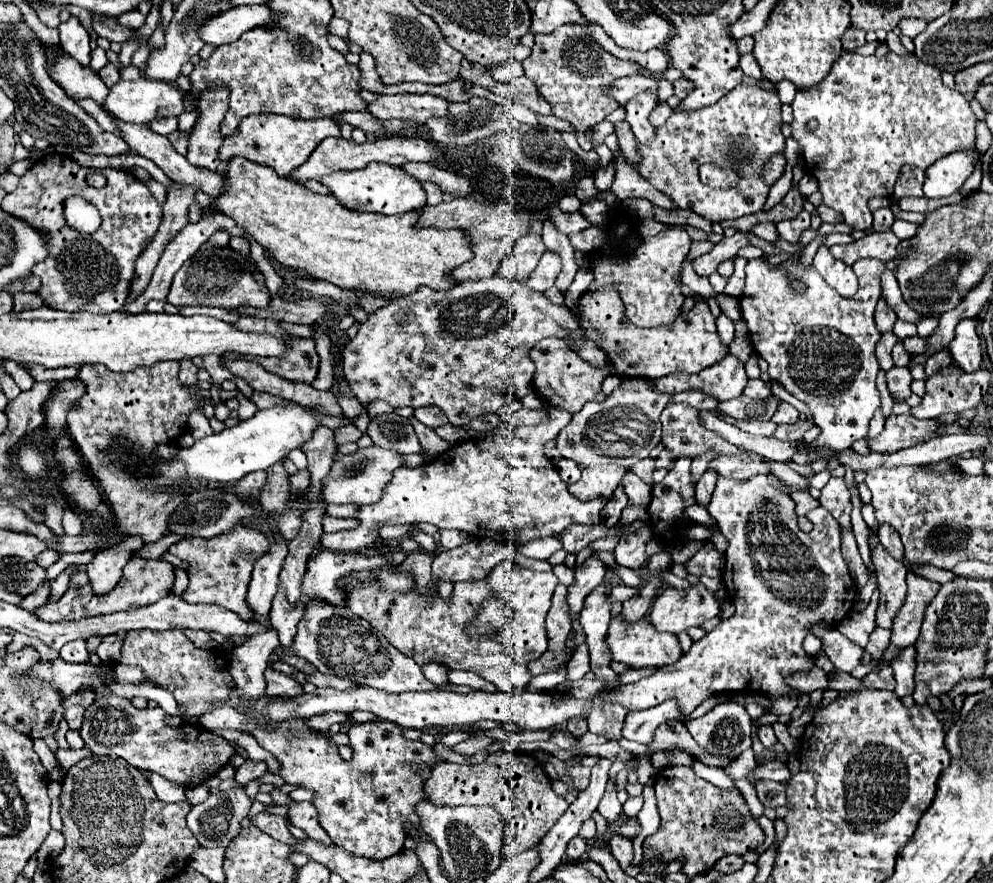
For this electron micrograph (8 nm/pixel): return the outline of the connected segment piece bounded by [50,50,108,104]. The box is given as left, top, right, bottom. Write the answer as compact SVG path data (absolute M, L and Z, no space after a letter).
M58 50L58 64L50 70L50 76L74 100L92 98L98 104L102 104L108 94L106 84L100 80L96 72L92 72L90 68L78 66L78 62L72 62L72 58L66 58L62 50Z

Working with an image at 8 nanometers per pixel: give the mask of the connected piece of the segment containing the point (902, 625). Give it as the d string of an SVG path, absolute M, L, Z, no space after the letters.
M908 572L906 600L894 618L890 644L884 650L884 654L878 658L878 662L874 664L874 670L878 670L880 666L890 666L906 646L916 644L916 640L920 636L924 610L930 604L930 598L934 598L934 594L938 592L938 588L940 588L940 584L920 578L914 572Z

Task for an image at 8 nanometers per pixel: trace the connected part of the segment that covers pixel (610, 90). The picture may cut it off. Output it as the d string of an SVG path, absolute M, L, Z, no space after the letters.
M634 74L634 76L624 76L614 80L612 84L606 86L606 94L610 98L614 98L618 104L626 104L630 98L634 98L634 94L638 94L638 90L658 90L658 84L654 78L650 76L642 76L642 74Z

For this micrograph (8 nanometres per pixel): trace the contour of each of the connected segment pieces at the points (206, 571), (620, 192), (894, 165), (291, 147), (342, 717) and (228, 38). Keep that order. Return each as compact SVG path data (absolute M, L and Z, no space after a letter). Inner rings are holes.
M238 526L238 530L222 534L222 538L216 538L214 542L202 542L202 538L184 538L172 544L168 552L190 564L190 584L182 594L188 604L216 604L236 612L240 618L254 616L246 606L246 590L250 584L254 562L268 552L268 540L264 534L246 526Z
M621 149L618 150L616 156L616 174L614 174L614 184L612 184L612 192L618 200L626 200L626 198L648 198L652 204L658 204L660 208L666 210L676 210L678 206L664 196L660 190L652 188L640 174L638 170L628 164L626 156Z
M888 52L886 58L878 60L876 56L858 56L858 54L842 54L830 74L820 82L816 84L814 88L800 88L792 100L792 114L794 114L794 120L790 122L790 128L792 128L792 138L800 144L802 148L802 158L806 162L806 168L808 172L818 180L820 184L820 192L822 192L822 200L826 206L834 208L836 212L840 212L844 216L844 222L850 224L852 228L856 230L866 230L872 226L872 212L868 210L868 200L872 196L892 196L894 194L894 184L896 184L896 178L900 174L900 168L904 164L910 164L910 166L918 166L918 168L928 168L932 166L936 160L940 160L942 156L946 156L946 152L960 152L960 150L974 150L974 130L976 130L976 116L974 112L970 110L968 106L968 100L958 92L958 90L952 90L952 88L946 88L942 84L942 78L940 78L940 70L934 70L934 66L926 66L922 60L918 60L914 54L910 56L898 56L894 52ZM810 120L816 120L818 126L812 130L808 128L808 122Z
M258 114L242 120L242 126L238 134L224 138L222 148L219 150L219 158L222 162L230 162L234 156L246 158L256 164L264 164L274 168L280 176L290 176L290 170L302 166L308 156L314 152L314 148L324 138L342 138L340 126L334 118L312 118L312 120L300 120L280 114Z
M326 712L326 714L318 714L318 716L312 716L308 718L308 726L312 726L314 730L318 732L328 732L328 728L338 722L338 724L344 724L348 722L350 716L348 714L340 714L340 712Z
M266 4L258 6L236 6L230 10L224 10L212 18L208 18L200 30L198 36L206 44L222 46L236 42L244 32L258 24L270 24L274 14L266 8Z

